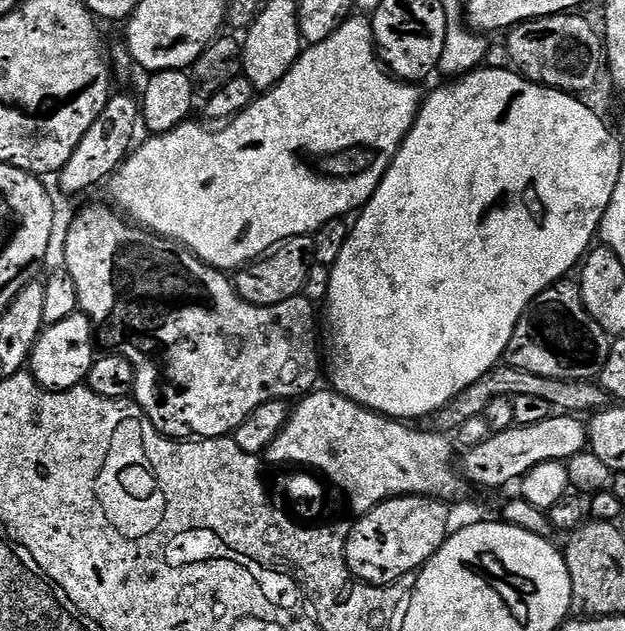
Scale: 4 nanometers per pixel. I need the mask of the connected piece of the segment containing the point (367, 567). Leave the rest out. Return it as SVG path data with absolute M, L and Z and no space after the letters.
M390 497L363 514L344 542L344 558L353 577L366 585L394 585L415 574L448 540L448 508L434 497Z

